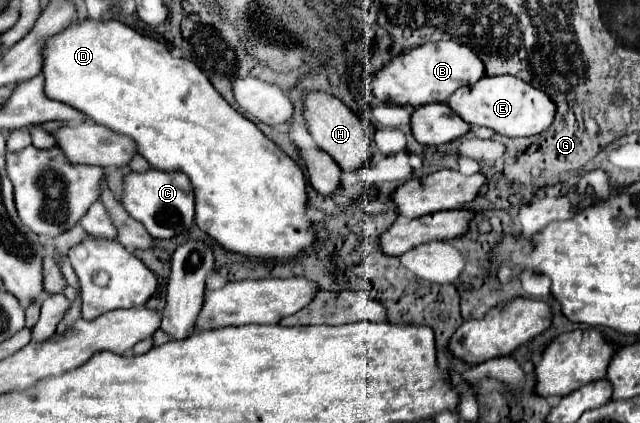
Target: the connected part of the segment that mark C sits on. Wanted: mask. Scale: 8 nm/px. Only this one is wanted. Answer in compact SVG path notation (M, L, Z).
M150 168L148 172L130 172L124 176L124 192L120 202L152 238L178 236L194 222L194 192L188 176L182 172L160 172L156 168Z

